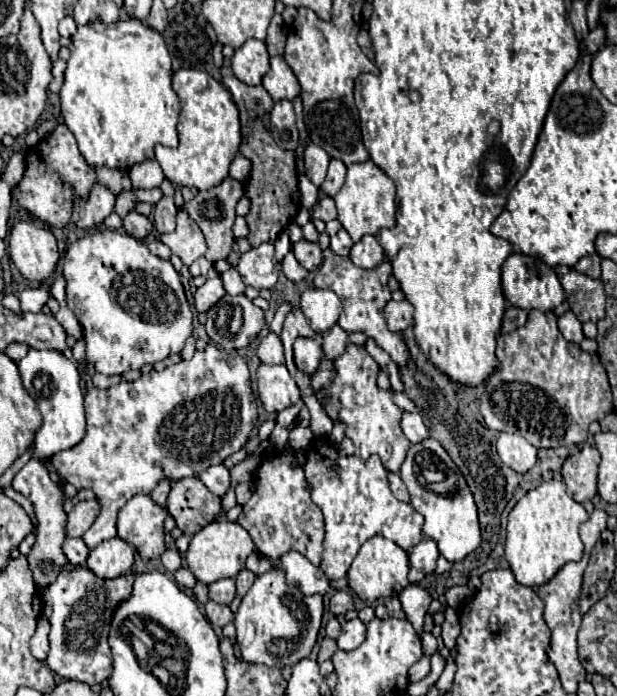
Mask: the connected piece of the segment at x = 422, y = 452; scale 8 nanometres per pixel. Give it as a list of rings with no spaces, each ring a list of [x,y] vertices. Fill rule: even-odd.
[[[427,438],[419,444],[413,444],[399,474],[411,494],[411,506],[425,518],[423,534],[437,542],[439,552],[449,562],[459,562],[475,548],[479,548],[481,528],[477,520],[477,506],[469,488],[465,488],[465,478],[437,440]]]

